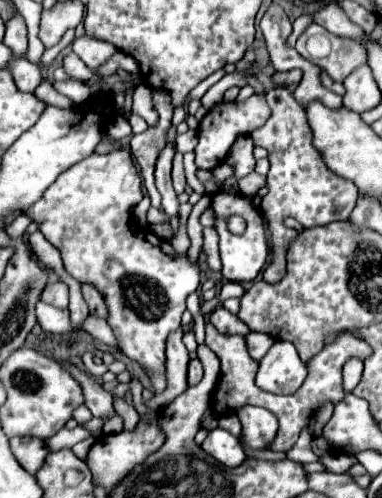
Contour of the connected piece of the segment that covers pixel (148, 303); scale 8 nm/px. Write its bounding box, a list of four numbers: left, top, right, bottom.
[26,148,200,392]

